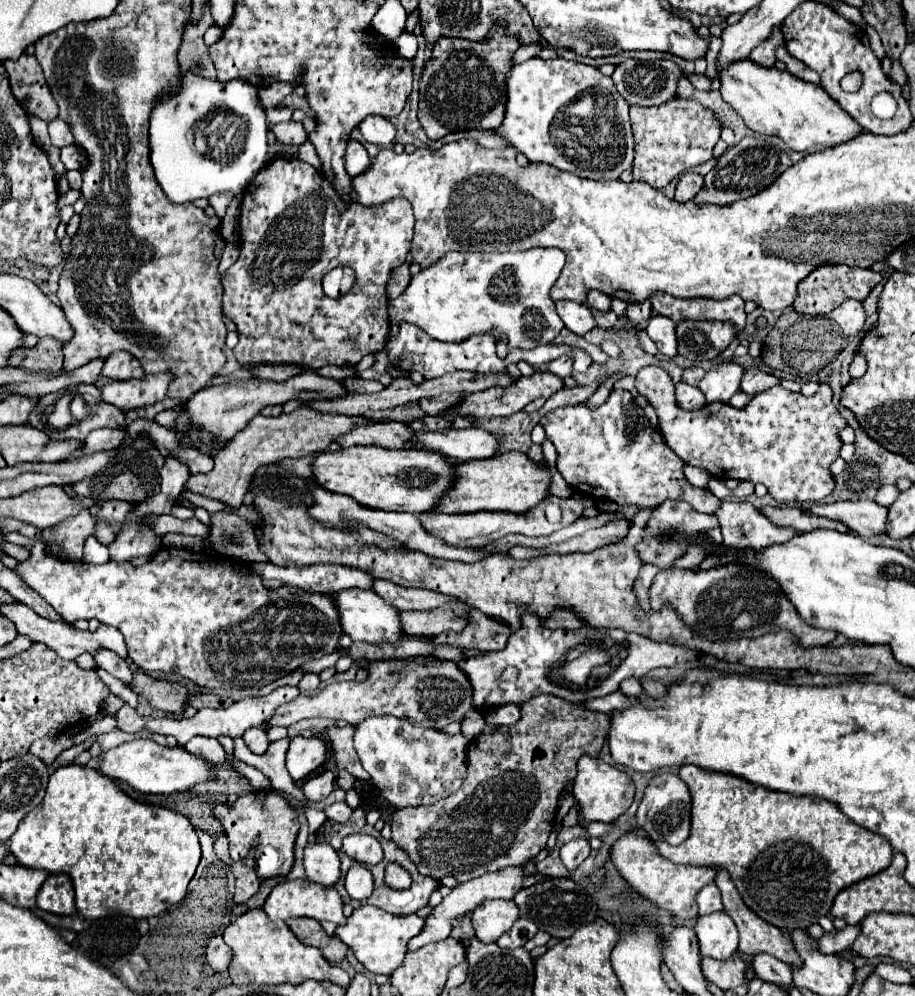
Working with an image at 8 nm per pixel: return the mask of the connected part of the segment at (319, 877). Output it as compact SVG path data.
M307 843L303 849L303 865L307 879L333 885L339 879L339 855L327 843Z

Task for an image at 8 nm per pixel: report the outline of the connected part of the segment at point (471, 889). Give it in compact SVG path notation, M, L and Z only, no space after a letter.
M505 867L501 871L493 871L489 875L481 875L477 879L471 879L467 883L461 883L457 885L433 911L431 915L425 919L425 927L421 931L421 935L415 935L411 941L409 941L409 951L415 951L415 949L421 949L425 947L427 943L435 943L435 941L443 941L451 935L451 929L453 929L453 921L457 917L463 917L465 913L471 913L475 911L475 907L481 903L481 901L487 901L487 899L513 899L517 895L517 891L523 889L523 881L525 881L525 869L523 867Z

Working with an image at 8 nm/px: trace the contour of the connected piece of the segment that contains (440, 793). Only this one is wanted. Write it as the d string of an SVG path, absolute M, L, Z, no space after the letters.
M391 715L363 719L355 727L355 751L375 787L395 807L431 805L455 793L465 781L469 739L435 729L417 727Z

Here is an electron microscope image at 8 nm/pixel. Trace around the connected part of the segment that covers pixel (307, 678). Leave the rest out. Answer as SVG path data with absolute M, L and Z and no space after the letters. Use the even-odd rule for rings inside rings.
M305 673L303 679L301 679L299 685L297 685L297 689L299 689L301 693L311 693L311 691L315 691L317 687L319 687L319 677L317 677L315 673Z

